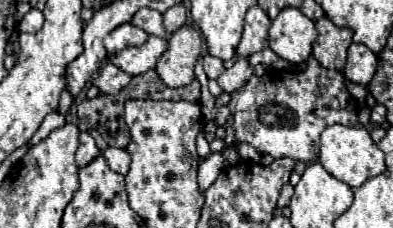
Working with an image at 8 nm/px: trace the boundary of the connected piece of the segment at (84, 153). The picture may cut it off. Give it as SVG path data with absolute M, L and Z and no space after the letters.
M80 133L80 147L76 151L76 165L84 167L88 165L92 159L96 159L96 155L100 155L100 149L94 143L94 137L90 133Z

